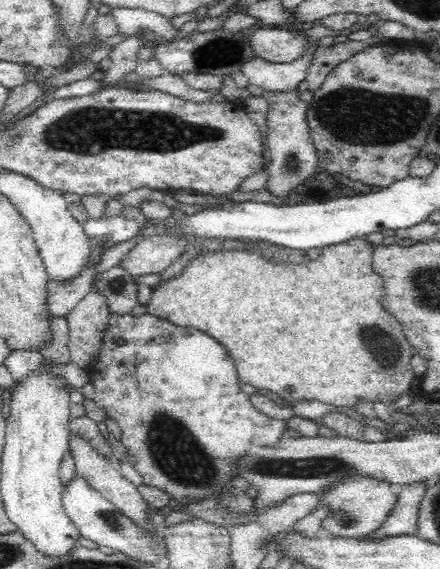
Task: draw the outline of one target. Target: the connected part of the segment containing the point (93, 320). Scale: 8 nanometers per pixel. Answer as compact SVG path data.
M95 286L66 314L71 359L83 369L96 359L101 346L101 329L109 318L107 298Z

